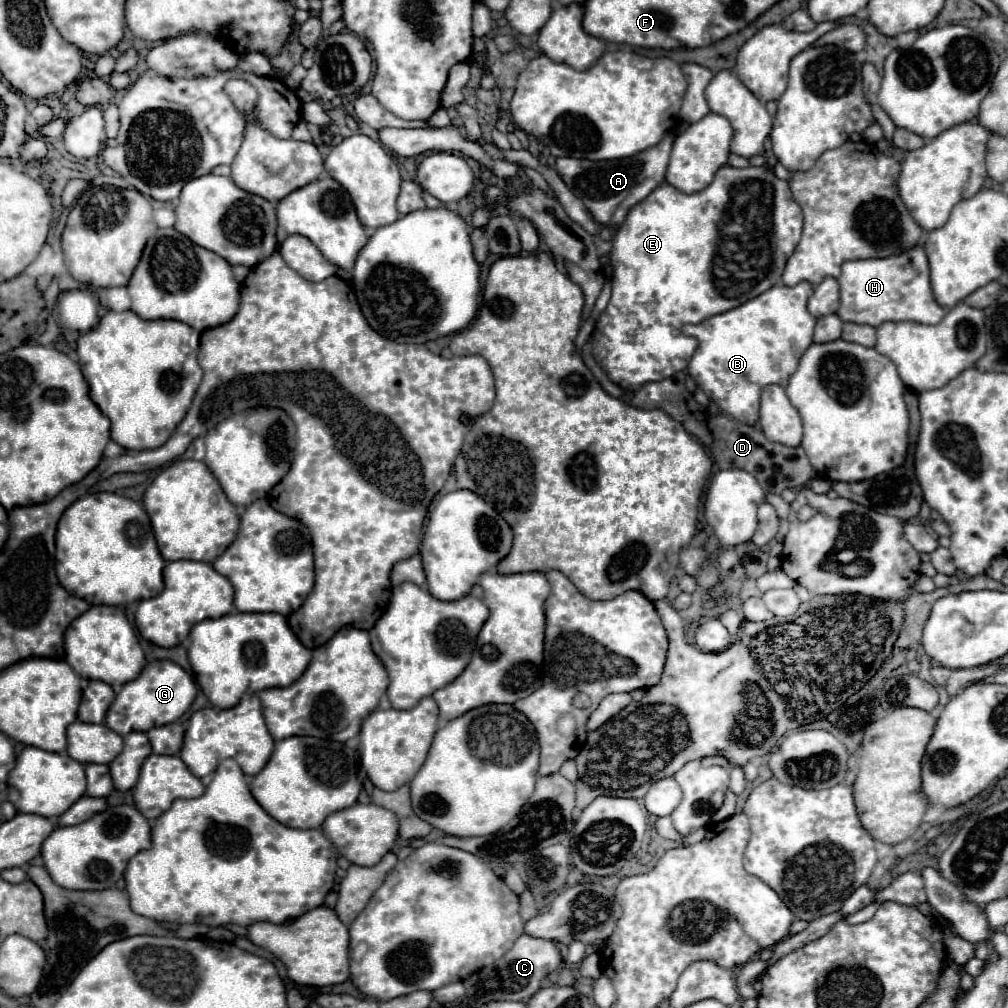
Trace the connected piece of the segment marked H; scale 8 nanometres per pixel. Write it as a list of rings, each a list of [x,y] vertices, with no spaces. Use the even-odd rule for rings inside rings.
[[[922,244],[918,248],[912,248],[910,252],[904,252],[900,256],[892,256],[886,260],[856,260],[842,264],[842,274],[838,278],[840,284],[840,308],[838,316],[842,322],[856,322],[856,324],[868,324],[878,328],[884,322],[918,322],[918,324],[938,324],[946,310],[934,300],[930,290],[930,276],[928,276],[928,260]]]

